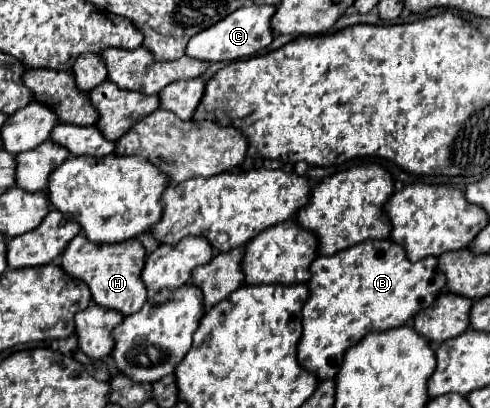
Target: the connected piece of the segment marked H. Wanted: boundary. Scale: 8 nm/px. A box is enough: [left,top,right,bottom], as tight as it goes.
[62,235,148,315]

